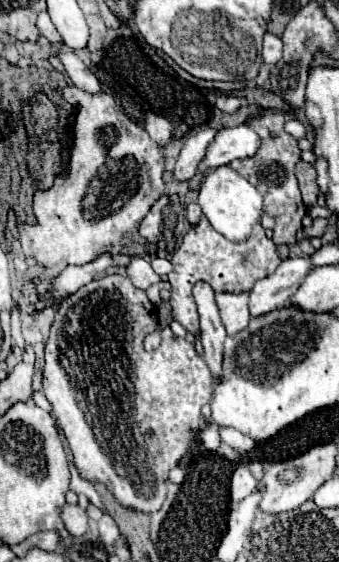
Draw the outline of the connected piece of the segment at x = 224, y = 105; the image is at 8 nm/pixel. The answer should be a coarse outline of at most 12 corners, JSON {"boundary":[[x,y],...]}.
{"boundary":[[220,95],[216,107],[234,115],[242,107],[238,97]]}

